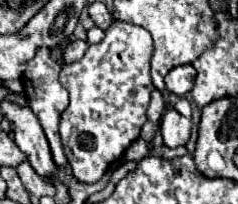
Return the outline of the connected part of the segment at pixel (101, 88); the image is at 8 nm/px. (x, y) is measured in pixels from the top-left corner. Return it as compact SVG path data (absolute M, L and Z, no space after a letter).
M115 20L105 30L105 38L99 44L91 44L79 62L63 64L59 82L69 92L69 106L61 114L59 134L65 148L65 156L73 168L73 176L81 184L95 184L97 180L101 180L101 176L107 172L113 160L119 160L129 148L129 144L139 138L141 126L147 122L149 98L155 88L149 74L151 54L153 54L153 40L145 28Z

